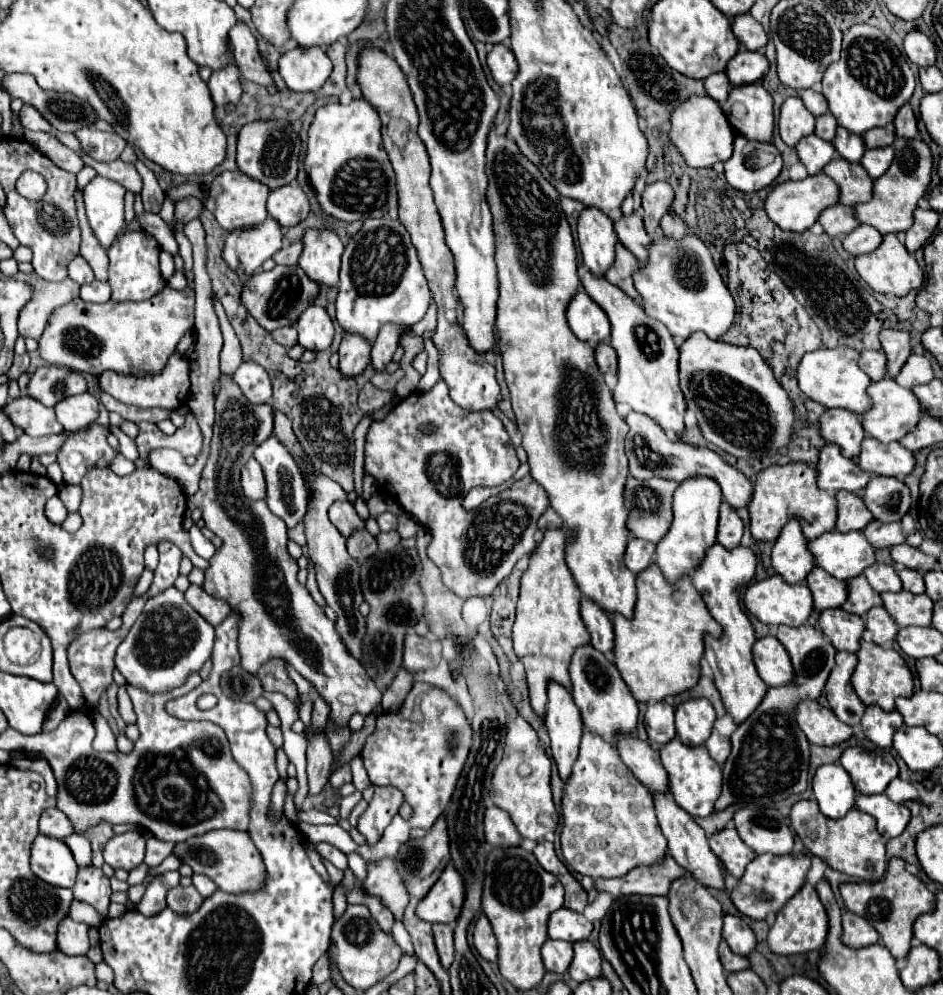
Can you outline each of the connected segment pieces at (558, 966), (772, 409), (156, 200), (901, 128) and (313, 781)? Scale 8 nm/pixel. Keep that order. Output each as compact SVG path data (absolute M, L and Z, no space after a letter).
M547 939L541 947L541 955L543 955L543 963L547 971L555 971L559 975L563 975L573 959L573 945L569 945L567 941L555 941L555 939Z
M697 331L679 347L679 377L687 409L697 415L703 437L725 453L739 459L761 459L765 455L777 453L781 447L787 447L791 443L795 405L789 399L787 391L781 387L781 383L775 379L773 367L753 347L729 345Z
M137 161L135 163L141 179L143 179L143 191L141 191L141 197L143 197L143 207L145 211L153 211L153 213L159 213L161 211L161 205L165 201L165 193L163 189L159 187L153 171L143 163L143 161Z
M905 103L905 105L899 109L899 113L897 113L897 117L895 117L895 129L897 129L897 135L901 135L901 137L907 137L907 139L917 137L919 127L917 127L917 117L915 117L915 113L913 113L911 103Z
M315 735L307 745L307 777L309 777L309 795L319 795L331 775L331 747L325 741L325 735Z

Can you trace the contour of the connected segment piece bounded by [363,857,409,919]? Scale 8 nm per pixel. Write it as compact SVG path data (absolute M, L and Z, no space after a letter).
M393 857L367 863L367 876L363 887L367 889L367 893L379 895L383 905L387 905L397 919L403 919L403 909L407 907L409 895L405 891L403 879L396 870Z

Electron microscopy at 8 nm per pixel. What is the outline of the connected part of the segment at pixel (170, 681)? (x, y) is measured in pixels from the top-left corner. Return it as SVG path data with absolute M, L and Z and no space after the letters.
M169 587L147 599L145 609L117 647L115 667L129 685L145 693L165 693L181 687L189 673L197 673L213 651L213 625L209 625L185 599L185 595Z

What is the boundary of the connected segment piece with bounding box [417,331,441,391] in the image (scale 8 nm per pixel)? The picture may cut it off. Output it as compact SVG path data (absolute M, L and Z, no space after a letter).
M425 331L423 333L423 339L425 339L425 351L427 351L427 355L429 355L429 361L427 361L427 371L425 371L425 375L421 377L421 381L419 381L419 391L429 391L439 379L441 379L441 375L439 375L439 359L441 359L441 351L435 347L435 343L433 343L433 331Z

